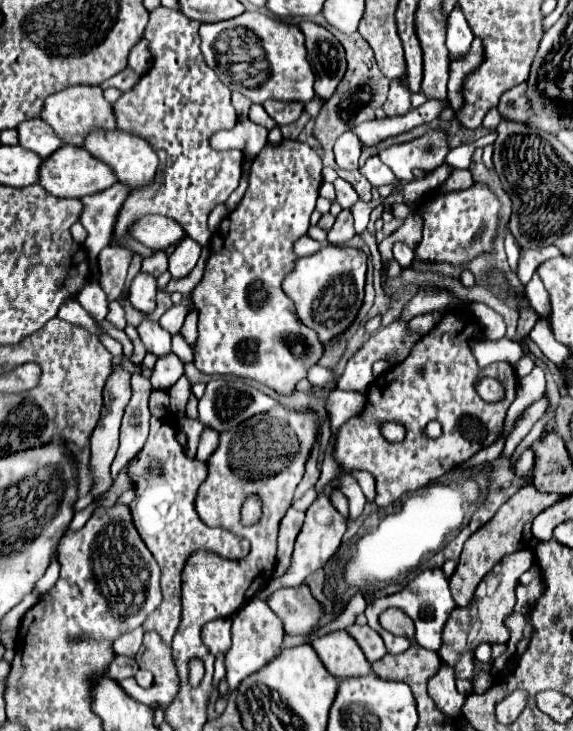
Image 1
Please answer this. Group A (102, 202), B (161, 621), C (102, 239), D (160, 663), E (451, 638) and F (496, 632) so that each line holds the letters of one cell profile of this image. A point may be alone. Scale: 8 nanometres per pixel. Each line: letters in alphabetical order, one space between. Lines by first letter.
A C
B
D
E F

